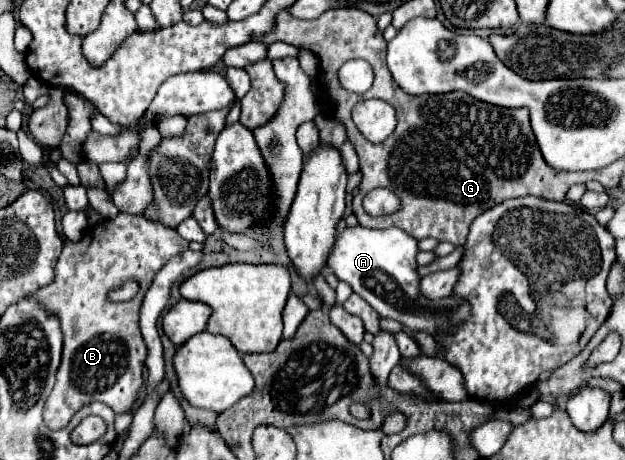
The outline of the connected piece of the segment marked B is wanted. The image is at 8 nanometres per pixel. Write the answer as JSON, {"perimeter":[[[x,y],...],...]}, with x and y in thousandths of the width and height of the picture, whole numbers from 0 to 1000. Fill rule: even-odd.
{"perimeter":[[[187,465],[187,474],[162,478],[158,487],[152,487],[152,496],[142,496],[130,522],[104,526],[94,570],[88,578],[88,609],[50,643],[66,652],[72,670],[98,696],[101,717],[101,778],[91,809],[88,843],[75,865],[69,896],[72,922],[82,935],[98,935],[104,917],[110,917],[133,883],[146,874],[168,874],[187,900],[213,891],[222,843],[229,835],[229,796],[235,778],[235,752],[222,722],[222,670],[254,583],[261,583],[267,565],[286,557],[299,539],[302,526],[293,522],[280,500],[270,500],[258,487],[242,487],[238,478],[210,465]],[[206,604],[216,604],[226,617],[222,639],[206,657],[178,657],[171,648],[171,635],[194,622]]]}

